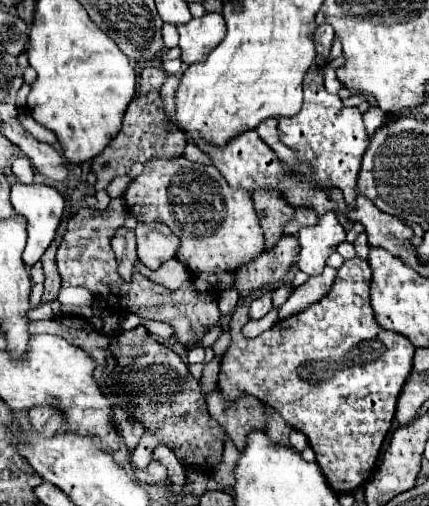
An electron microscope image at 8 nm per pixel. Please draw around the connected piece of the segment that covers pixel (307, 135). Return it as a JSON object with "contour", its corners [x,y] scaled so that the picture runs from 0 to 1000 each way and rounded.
{"contour":[[[751,47],[737,59],[737,123],[709,154],[709,209],[685,233],[653,233],[648,261],[653,277],[695,300],[695,312],[732,340],[732,360],[755,372],[788,372],[816,411],[830,407],[830,360],[844,324],[844,308],[862,285],[862,269],[844,241],[834,213],[797,209],[793,190],[760,182],[755,174],[755,130],[774,99],[779,59],[769,47]]]}

